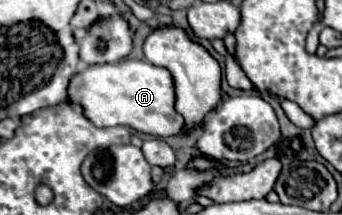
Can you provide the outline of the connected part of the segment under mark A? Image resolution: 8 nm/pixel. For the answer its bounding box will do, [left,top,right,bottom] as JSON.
[68,59,188,137]

